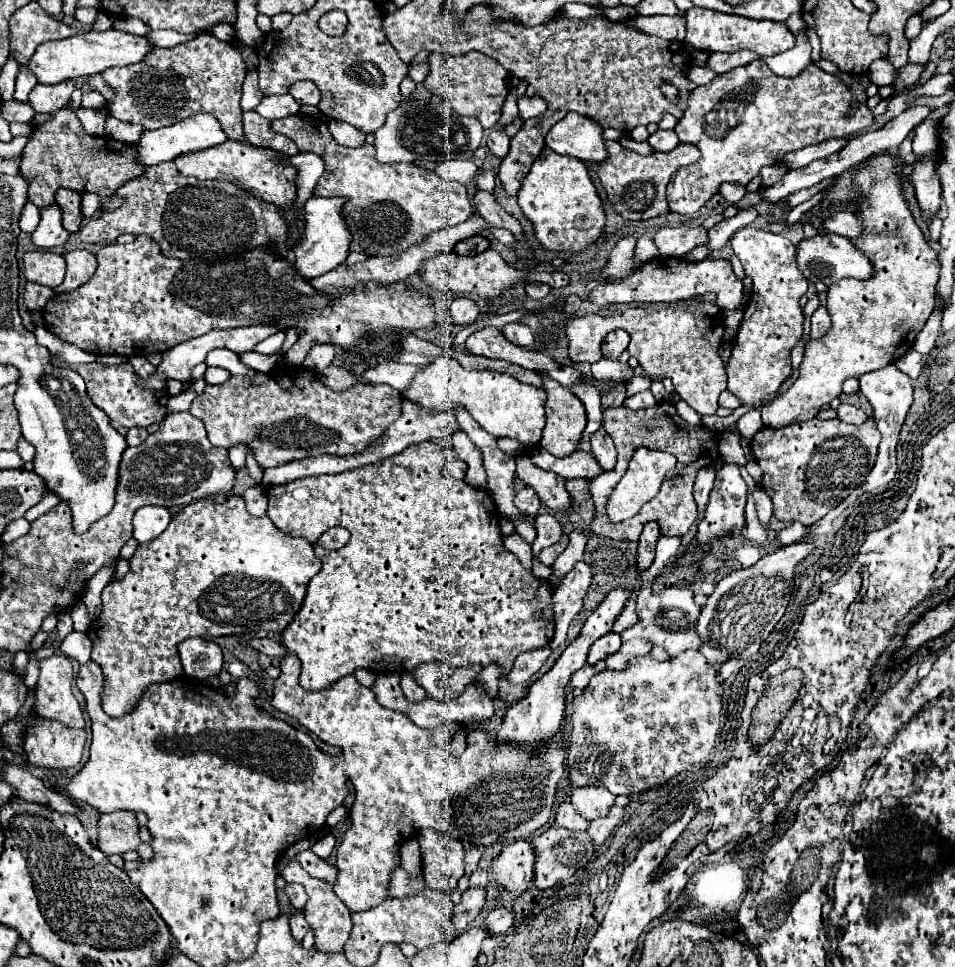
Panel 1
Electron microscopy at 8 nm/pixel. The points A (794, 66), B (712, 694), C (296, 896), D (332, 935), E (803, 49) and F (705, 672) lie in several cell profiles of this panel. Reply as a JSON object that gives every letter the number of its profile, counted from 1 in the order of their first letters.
{"A":1,"B":2,"C":3,"D":4,"E":1,"F":2}

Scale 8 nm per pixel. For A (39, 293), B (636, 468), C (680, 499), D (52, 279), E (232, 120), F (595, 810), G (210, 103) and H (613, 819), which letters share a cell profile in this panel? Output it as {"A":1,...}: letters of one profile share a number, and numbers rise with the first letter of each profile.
{"A":1,"B":2,"C":3,"D":4,"E":5,"F":6,"G":5,"H":7}

